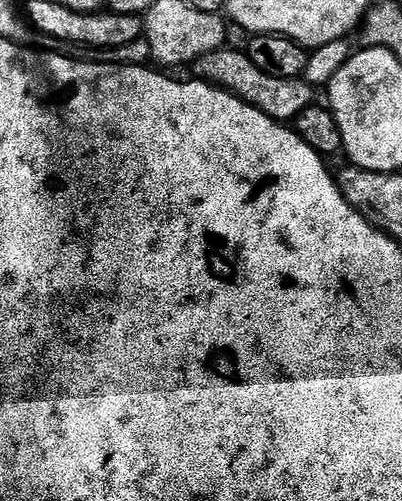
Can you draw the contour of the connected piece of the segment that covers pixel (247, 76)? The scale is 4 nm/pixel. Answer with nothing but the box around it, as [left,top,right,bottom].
[194,48,314,124]

